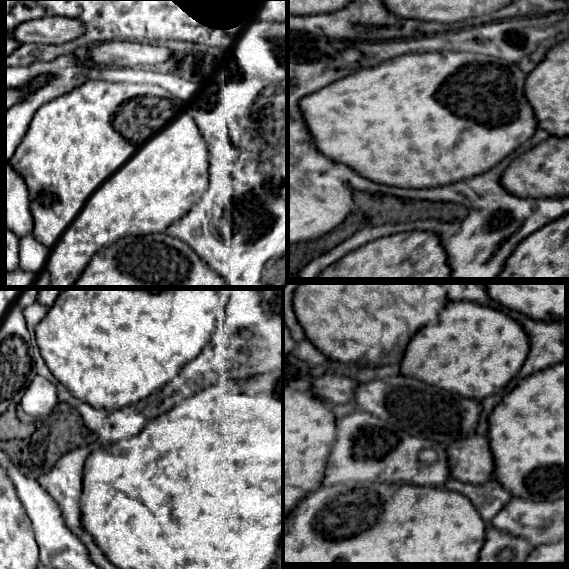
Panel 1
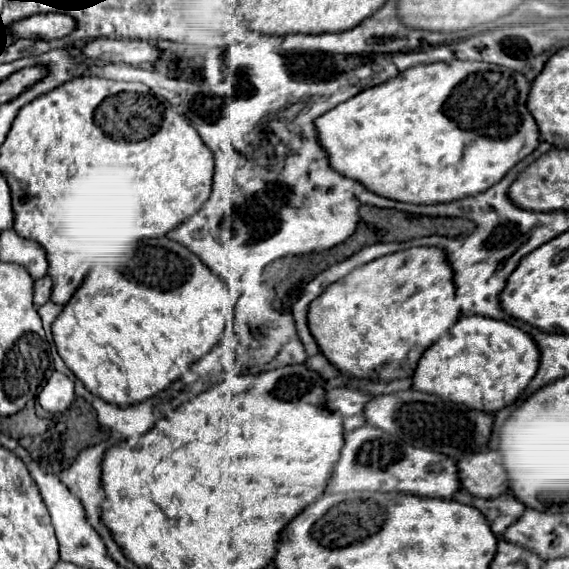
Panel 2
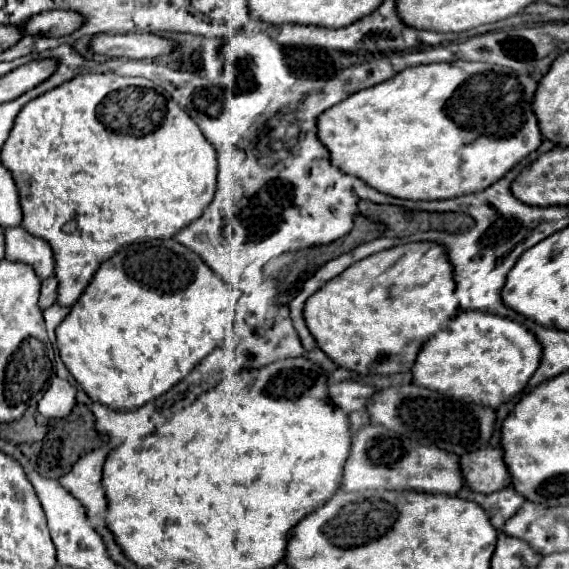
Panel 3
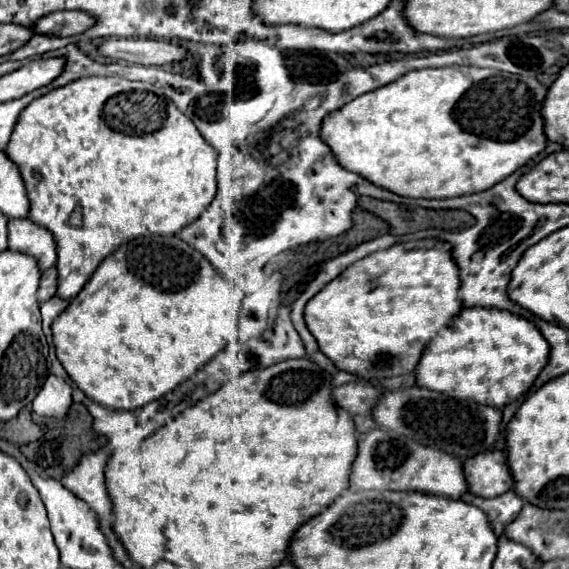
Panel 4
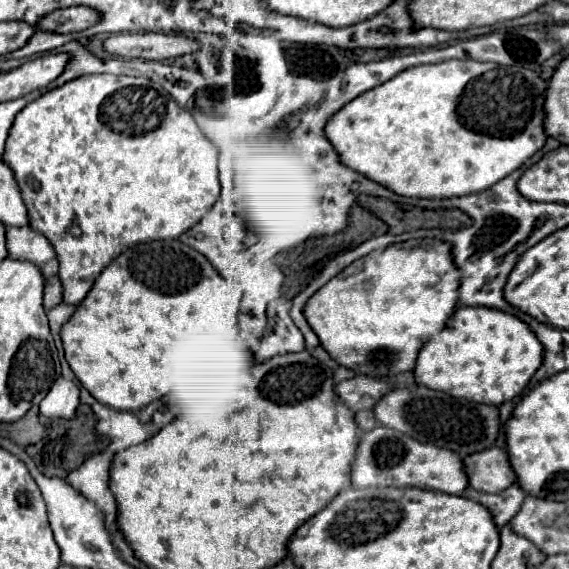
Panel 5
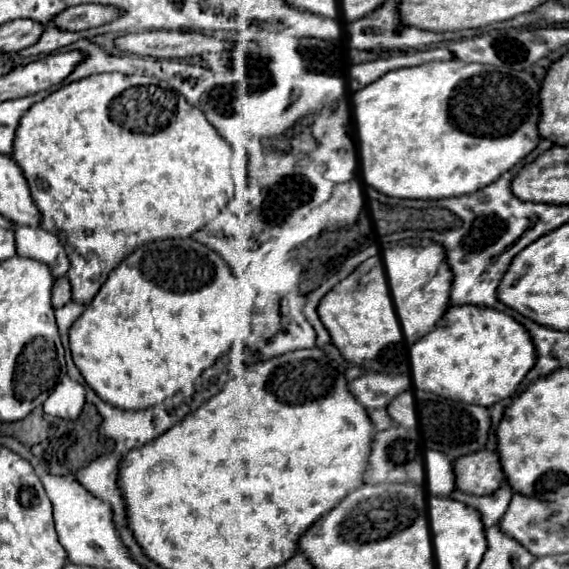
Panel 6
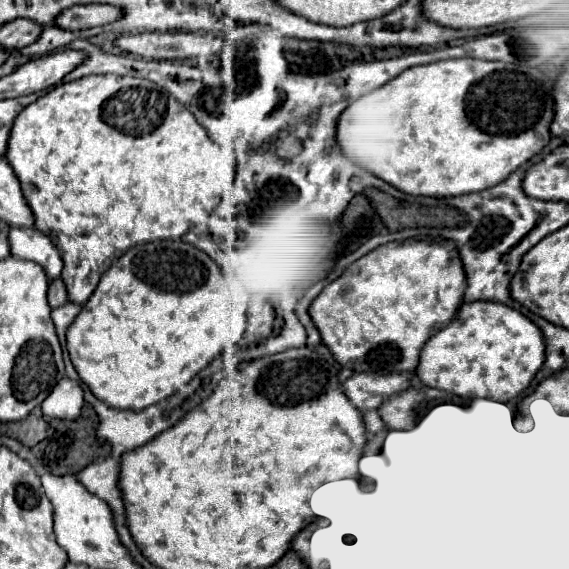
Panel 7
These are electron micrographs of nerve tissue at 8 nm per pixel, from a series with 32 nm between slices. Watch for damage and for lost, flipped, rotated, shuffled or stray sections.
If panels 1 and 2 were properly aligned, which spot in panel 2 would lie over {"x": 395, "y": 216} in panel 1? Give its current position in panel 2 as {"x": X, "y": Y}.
{"x": 402, "y": 234}

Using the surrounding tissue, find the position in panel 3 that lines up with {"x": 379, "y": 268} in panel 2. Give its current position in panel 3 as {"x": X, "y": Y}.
{"x": 376, "y": 264}

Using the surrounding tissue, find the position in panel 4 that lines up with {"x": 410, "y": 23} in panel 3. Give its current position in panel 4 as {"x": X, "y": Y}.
{"x": 411, "y": 27}

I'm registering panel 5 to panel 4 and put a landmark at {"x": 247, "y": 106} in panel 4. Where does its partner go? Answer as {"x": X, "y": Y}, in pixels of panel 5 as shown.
{"x": 247, "y": 101}

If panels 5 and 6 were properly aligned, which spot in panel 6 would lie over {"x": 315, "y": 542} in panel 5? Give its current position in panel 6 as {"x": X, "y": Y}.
{"x": 324, "y": 541}

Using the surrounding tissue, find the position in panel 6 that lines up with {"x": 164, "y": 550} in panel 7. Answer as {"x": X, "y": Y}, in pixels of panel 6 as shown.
{"x": 171, "y": 549}

